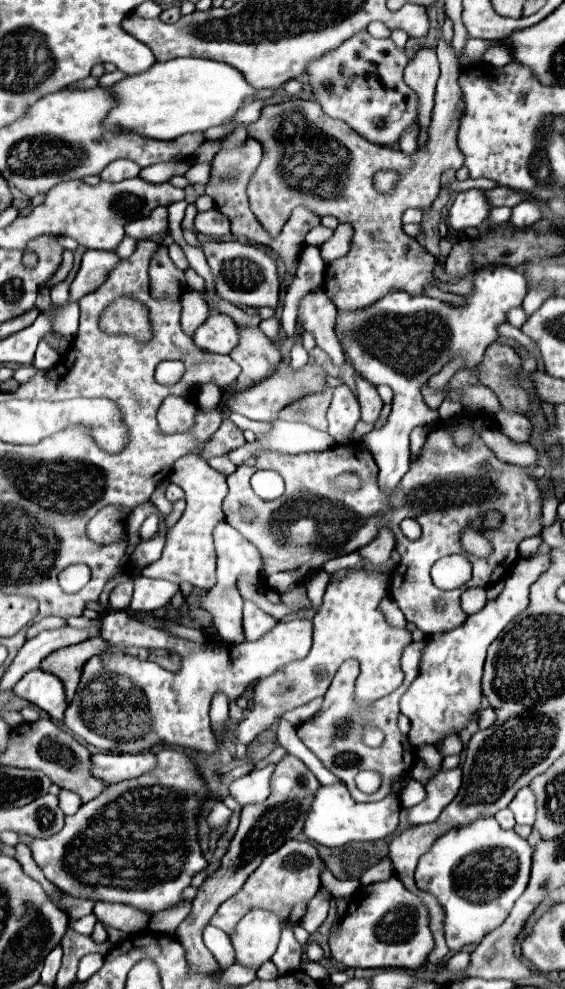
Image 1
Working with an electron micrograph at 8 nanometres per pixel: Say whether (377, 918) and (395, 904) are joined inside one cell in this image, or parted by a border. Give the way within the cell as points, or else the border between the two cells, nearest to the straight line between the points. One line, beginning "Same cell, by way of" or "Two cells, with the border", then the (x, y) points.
Same cell, by way of (381, 909)

